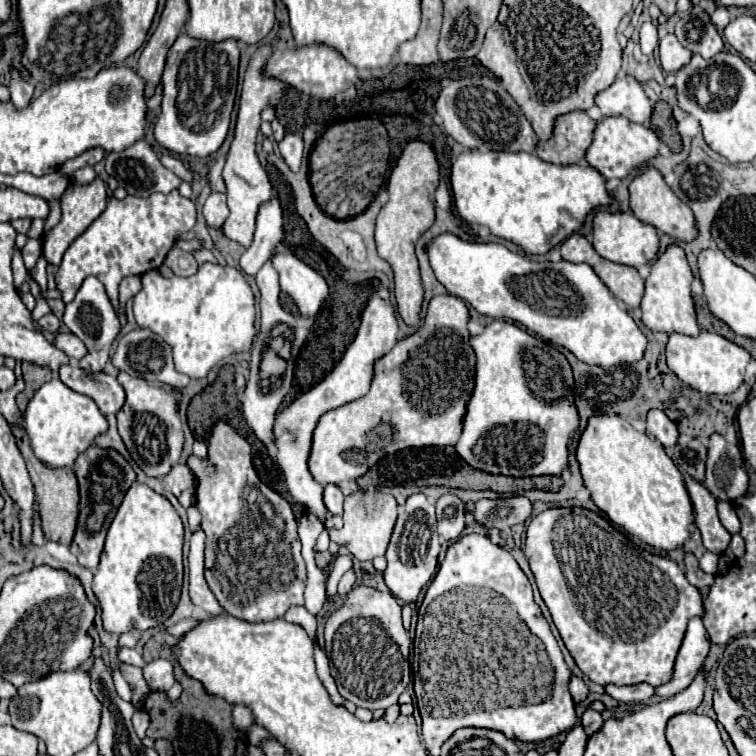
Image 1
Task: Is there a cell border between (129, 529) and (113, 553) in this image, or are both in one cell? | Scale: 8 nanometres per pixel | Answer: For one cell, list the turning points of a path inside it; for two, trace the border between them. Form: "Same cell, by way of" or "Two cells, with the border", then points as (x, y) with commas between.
Same cell, by way of (115, 551)

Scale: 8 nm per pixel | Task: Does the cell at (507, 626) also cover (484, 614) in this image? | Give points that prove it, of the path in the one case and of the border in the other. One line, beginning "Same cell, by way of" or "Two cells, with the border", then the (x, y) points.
Same cell, by way of (495, 620)

